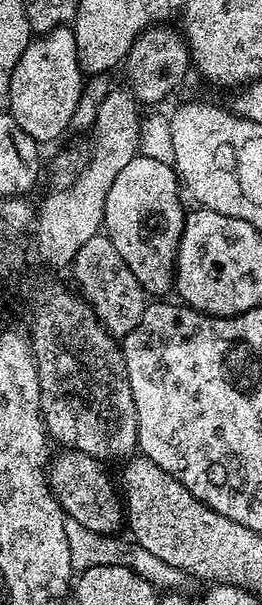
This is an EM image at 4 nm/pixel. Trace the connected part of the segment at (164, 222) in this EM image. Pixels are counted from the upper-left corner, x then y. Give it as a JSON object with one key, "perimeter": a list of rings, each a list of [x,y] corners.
{"perimeter":[[[139,155],[116,175],[108,191],[108,203],[104,203],[105,236],[109,237],[112,247],[120,251],[120,259],[128,263],[147,295],[166,295],[176,285],[178,242],[182,240],[187,214],[178,198],[178,189],[180,193],[173,164]]]}

